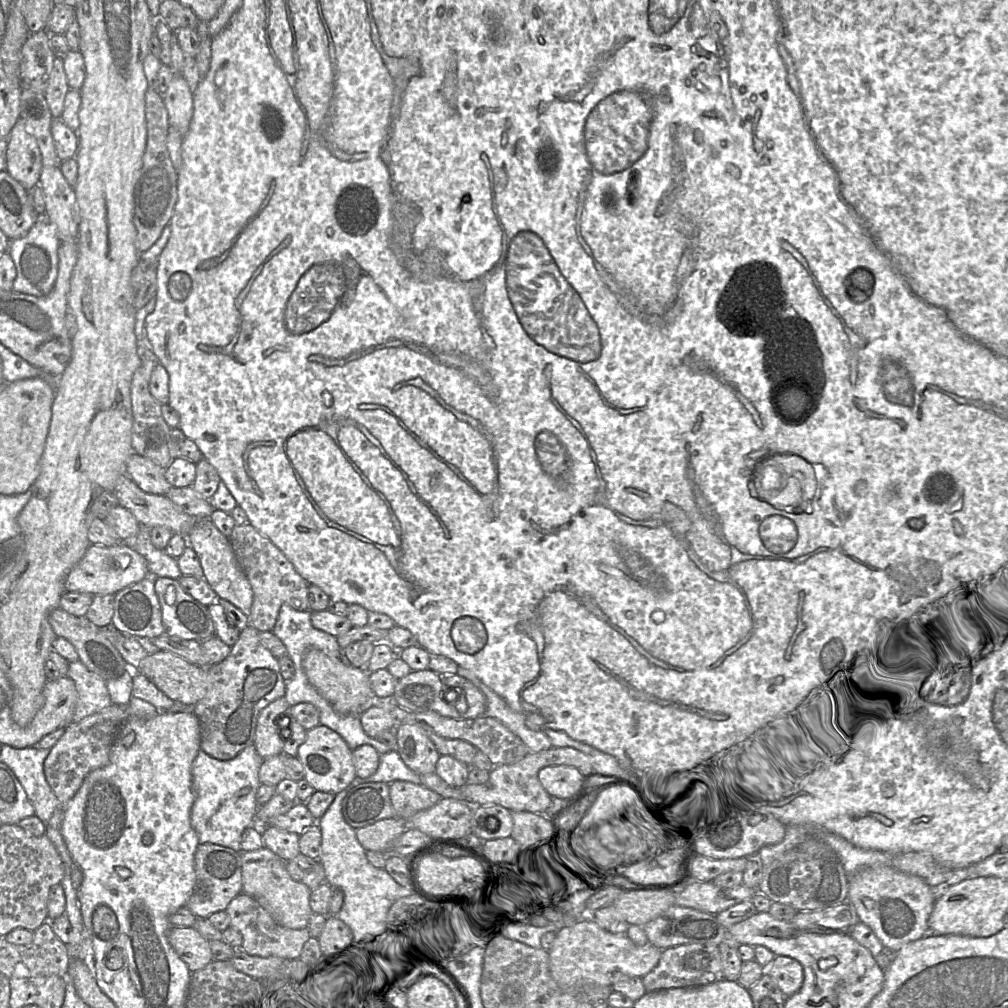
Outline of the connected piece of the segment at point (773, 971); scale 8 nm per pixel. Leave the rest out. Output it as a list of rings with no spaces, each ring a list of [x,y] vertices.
[[[776,956],[766,969],[786,997],[797,993],[804,981],[803,966],[789,956]]]

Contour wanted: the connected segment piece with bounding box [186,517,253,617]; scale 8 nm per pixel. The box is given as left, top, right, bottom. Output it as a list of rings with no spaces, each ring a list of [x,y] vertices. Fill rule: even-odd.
[[[204,517],[198,518],[186,539],[200,560],[204,579],[209,586],[216,592],[218,597],[229,601],[249,617],[253,603],[253,591],[237,562],[228,537],[215,527],[210,517]]]

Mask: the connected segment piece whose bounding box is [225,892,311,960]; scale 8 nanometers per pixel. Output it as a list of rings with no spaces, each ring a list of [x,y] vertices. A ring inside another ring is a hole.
[[[242,892],[229,903],[225,911],[230,917],[230,927],[243,937],[241,949],[250,956],[299,960],[304,945],[311,938],[307,928],[294,930],[281,926],[256,899]]]

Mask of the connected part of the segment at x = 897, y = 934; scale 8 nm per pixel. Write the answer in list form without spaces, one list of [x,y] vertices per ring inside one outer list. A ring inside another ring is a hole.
[[[872,866],[856,873],[848,883],[847,900],[854,907],[860,922],[869,926],[884,948],[892,953],[927,935],[929,917],[936,898],[932,887],[921,877],[889,866]]]

